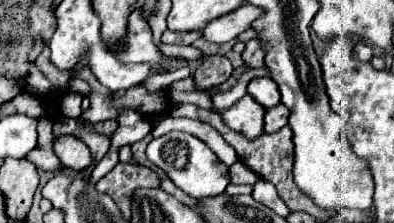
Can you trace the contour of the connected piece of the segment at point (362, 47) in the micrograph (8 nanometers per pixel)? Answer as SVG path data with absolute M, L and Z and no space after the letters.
M359 41L354 46L353 56L359 61L370 61L373 56L373 50L370 46Z

